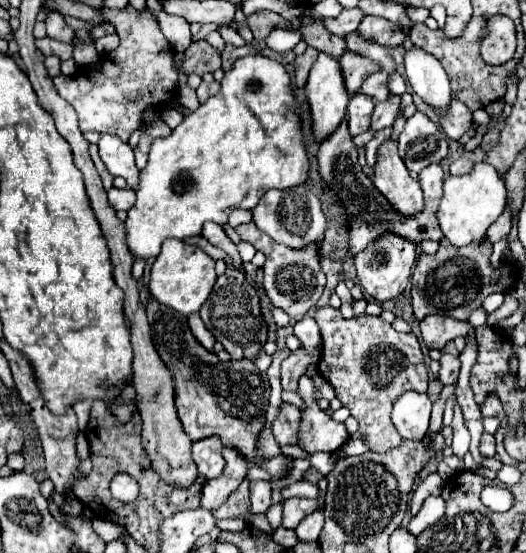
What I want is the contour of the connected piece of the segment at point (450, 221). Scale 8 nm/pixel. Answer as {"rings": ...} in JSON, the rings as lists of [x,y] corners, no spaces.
{"rings":[[[475,162],[473,170],[465,176],[449,176],[443,186],[445,194],[439,204],[439,224],[449,238],[453,246],[467,246],[471,242],[483,240],[487,234],[487,228],[501,216],[505,204],[507,204],[507,190],[503,178],[497,174],[497,170],[487,162]]]}

